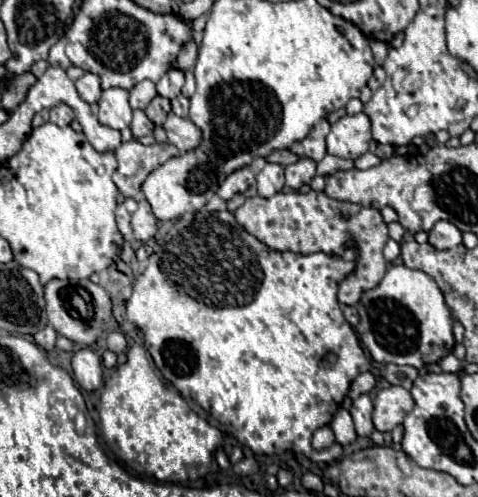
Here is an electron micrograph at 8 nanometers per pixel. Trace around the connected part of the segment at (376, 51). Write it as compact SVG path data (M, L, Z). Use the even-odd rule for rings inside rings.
M371 39L371 49L373 49L373 55L375 55L375 61L377 61L377 65L381 65L383 61L385 61L385 57L387 57L387 43L383 43L383 41L377 41L377 39Z

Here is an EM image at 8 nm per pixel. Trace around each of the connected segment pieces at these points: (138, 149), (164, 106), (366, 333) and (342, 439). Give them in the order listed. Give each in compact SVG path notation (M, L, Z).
M131 139L127 143L121 143L121 147L115 151L117 157L117 171L113 175L113 181L117 189L125 197L133 197L139 201L141 185L145 177L163 165L167 159L181 155L179 149L171 143L155 143L155 145L143 145L137 139Z
M157 95L157 97L147 105L145 113L147 113L147 117L149 117L155 125L163 125L163 121L167 119L167 113L171 113L171 103L169 103L165 97L159 97L159 95Z
M391 265L383 281L375 289L363 293L357 311L361 319L357 333L377 363L411 365L421 369L423 365L437 363L455 347L451 311L447 309L437 283L423 271Z
M339 409L335 413L335 417L333 417L333 421L329 423L329 427L331 427L333 435L335 435L335 441L339 445L343 445L343 447L349 445L349 443L353 443L357 439L355 425L353 425L353 419L351 419L351 415L349 415L347 409Z

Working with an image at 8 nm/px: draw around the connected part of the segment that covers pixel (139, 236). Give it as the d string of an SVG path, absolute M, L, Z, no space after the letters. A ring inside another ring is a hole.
M145 199L139 201L139 209L133 213L131 227L133 227L133 235L135 235L137 241L145 243L145 241L153 239L153 235L157 231L157 219L151 213L151 207L149 207L149 203Z

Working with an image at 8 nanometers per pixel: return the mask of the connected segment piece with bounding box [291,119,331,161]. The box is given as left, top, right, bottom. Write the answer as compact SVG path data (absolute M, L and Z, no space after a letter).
M323 119L319 125L313 127L313 131L303 139L303 141L297 141L291 145L291 151L299 157L309 157L313 161L321 161L327 151L325 151L325 137L329 133L331 125L327 123L327 119Z

